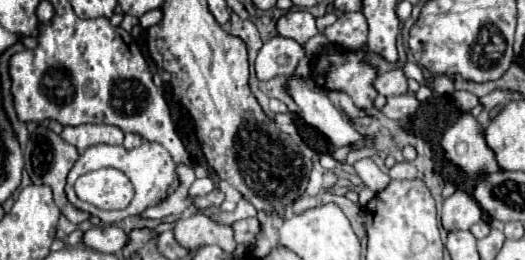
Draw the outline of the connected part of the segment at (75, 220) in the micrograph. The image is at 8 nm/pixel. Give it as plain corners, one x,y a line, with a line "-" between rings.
38,126
38,128
30,134
30,140
28,140
26,148
24,148
26,170
28,170
30,178
32,178
32,182
34,182
34,184
48,184
48,186
52,188
52,192
54,192
54,202
58,204
60,212
62,212
72,224
80,224
80,222
84,222
84,220
90,218
90,214
80,212
80,210
76,210
74,206
70,206
68,200
66,200
66,194
64,194
66,174
68,174
68,170
74,166
76,158
78,158
78,150
76,150
72,144
66,144
66,140
62,140
56,132
52,132
52,130
46,128
46,126

